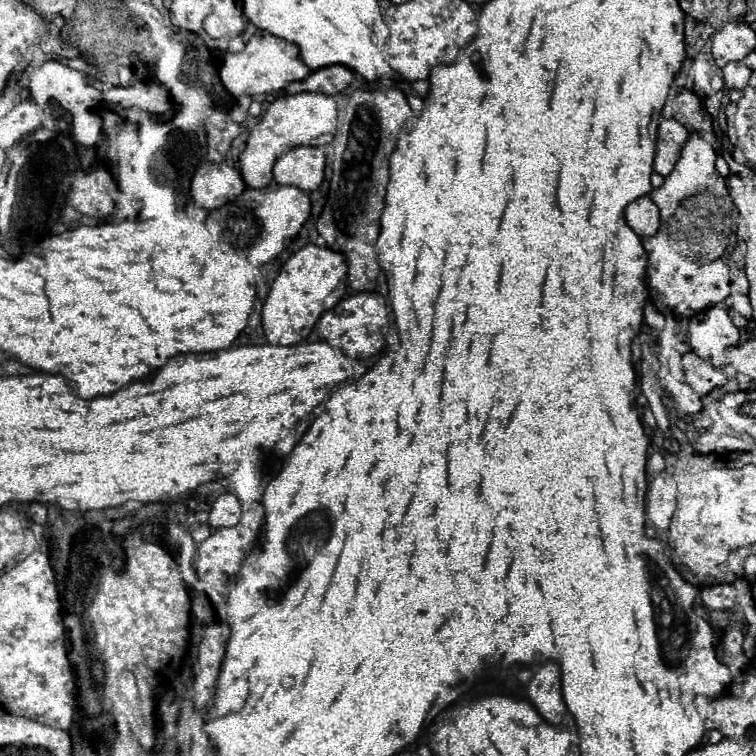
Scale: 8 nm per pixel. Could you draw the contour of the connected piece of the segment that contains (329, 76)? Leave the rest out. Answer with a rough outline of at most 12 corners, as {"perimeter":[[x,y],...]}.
{"perimeter":[[341,64],[311,70],[307,78],[286,88],[289,95],[301,90],[335,94],[353,78]]}

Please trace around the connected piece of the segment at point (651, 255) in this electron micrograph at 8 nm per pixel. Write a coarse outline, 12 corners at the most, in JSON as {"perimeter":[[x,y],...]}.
{"perimeter":[[689,132],[651,200],[649,288],[679,314],[731,294],[739,214]]}

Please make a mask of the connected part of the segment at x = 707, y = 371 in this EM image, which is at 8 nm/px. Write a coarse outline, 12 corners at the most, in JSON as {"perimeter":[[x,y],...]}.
{"perimeter":[[695,352],[683,356],[687,382],[699,396],[725,388],[727,376]]}

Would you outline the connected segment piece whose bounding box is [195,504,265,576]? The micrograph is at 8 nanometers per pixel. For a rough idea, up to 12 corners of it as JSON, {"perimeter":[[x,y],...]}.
{"perimeter":[[263,506],[199,544],[197,570],[235,574],[255,540]]}

